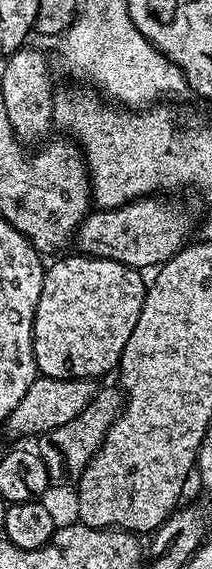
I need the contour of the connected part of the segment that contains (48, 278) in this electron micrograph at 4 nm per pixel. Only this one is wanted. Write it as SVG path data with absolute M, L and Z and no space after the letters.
M74 254L66 260L57 260L51 263L45 269L43 278L43 290L39 294L39 302L35 310L33 319L33 353L37 363L37 371L42 377L59 380L86 380L92 381L93 376L101 376L104 372L109 372L118 367L121 363L121 355L127 346L127 338L131 338L131 330L135 330L135 322L139 322L139 314L145 305L145 293L147 291L146 281L141 281L142 273L135 268L129 268L127 265L120 264L118 261L97 259L94 256Z

